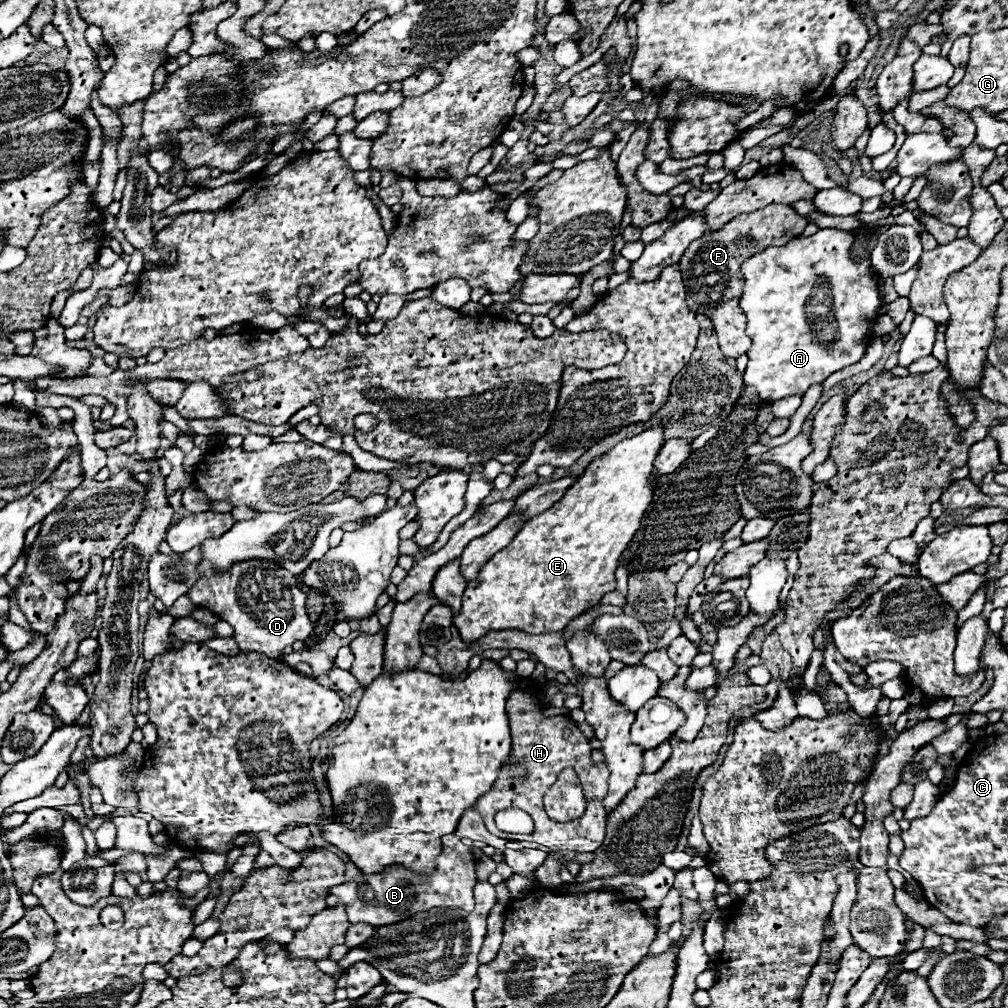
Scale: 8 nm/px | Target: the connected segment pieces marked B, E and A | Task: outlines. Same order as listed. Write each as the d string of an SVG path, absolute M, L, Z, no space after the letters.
M445 835L443 849L437 857L437 867L433 875L415 875L413 871L393 865L383 873L367 875L361 883L351 881L331 887L331 893L341 899L347 907L351 923L369 923L373 927L383 927L391 923L405 921L421 911L431 911L435 907L459 907L463 911L473 911L473 885L475 877L475 857L471 849L457 837Z
M651 427L631 439L617 443L607 455L597 457L575 485L551 509L531 517L513 541L495 553L477 579L467 583L463 607L453 619L463 641L473 643L493 631L519 629L525 633L563 631L577 615L585 613L601 601L601 597L615 589L615 569L627 543L641 525L643 513L653 499L651 471L653 461L663 445L663 427Z
M819 229L813 237L795 237L795 239L791 239L783 247L767 247L767 249L755 253L753 257L749 257L743 263L741 273L745 277L745 285L743 285L743 295L741 295L739 305L741 305L741 309L747 315L747 335L753 341L753 345L747 351L749 363L747 363L743 379L745 379L745 385L751 385L751 387L755 387L759 391L759 397L763 401L777 401L777 399L783 399L783 397L789 397L789 395L803 395L811 385L823 383L829 375L833 375L835 371L839 371L839 369L843 369L847 365L857 363L865 355L867 343L871 341L871 335L873 335L873 325L875 325L875 319L877 319L877 309L881 307L881 295L879 295L879 277L871 269L869 261L857 263L857 261L851 259L853 239L855 237L849 231Z

